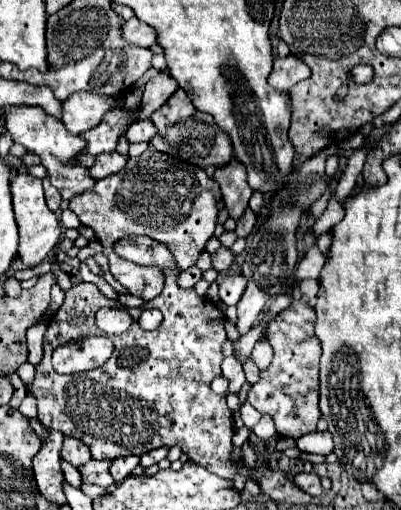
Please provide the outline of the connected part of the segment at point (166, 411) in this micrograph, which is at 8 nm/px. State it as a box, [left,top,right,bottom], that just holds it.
[32,235,238,479]

